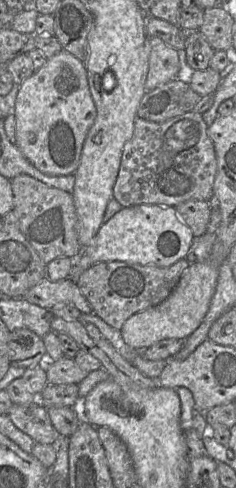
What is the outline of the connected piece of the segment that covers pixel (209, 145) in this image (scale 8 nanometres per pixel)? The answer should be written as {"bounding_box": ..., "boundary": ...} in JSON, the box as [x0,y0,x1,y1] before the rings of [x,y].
{"bounding_box":[113,111,216,207],"boundary":[[[191,111],[161,123],[137,116],[133,136],[123,148],[113,199],[122,207],[140,204],[176,207],[187,200],[209,201],[214,205],[216,172],[215,148],[202,114]]]}

